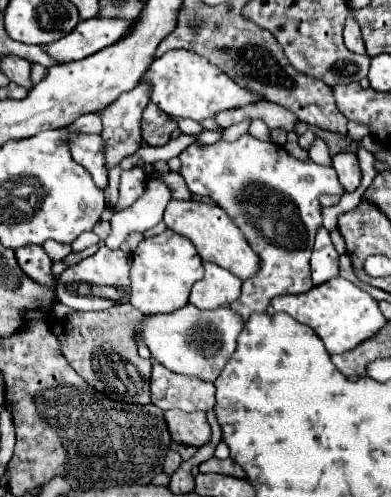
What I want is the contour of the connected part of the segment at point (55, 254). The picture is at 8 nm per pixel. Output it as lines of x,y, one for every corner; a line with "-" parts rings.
48,240
46,244
42,244
42,248
46,250
46,254
50,256
52,262
58,262
58,260
62,260
64,256
68,256
68,254
72,252
68,244
58,244
58,242
54,242
54,240

